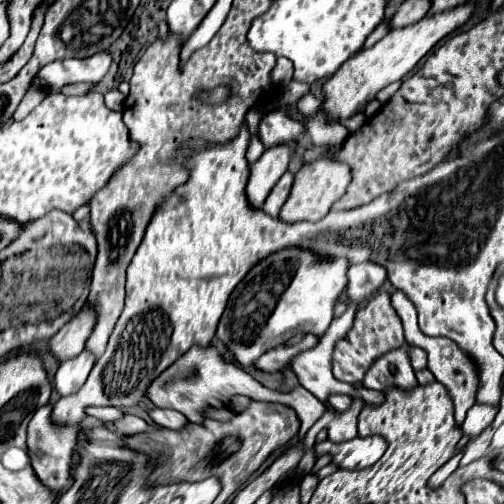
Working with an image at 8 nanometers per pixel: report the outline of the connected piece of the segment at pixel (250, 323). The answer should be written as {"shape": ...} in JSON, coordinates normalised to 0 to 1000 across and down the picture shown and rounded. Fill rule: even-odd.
{"shape":[[[595,492],[548,500],[508,524],[468,567],[437,631],[429,667],[480,726],[500,726],[524,698],[571,679],[583,663],[639,667],[663,631],[663,603],[690,563],[687,540],[687,512],[631,516],[627,504]],[[536,595],[548,603],[540,607]]]}

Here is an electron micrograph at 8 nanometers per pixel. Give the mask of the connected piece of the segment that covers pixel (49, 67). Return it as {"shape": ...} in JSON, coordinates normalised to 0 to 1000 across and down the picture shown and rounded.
{"shape":[[[198,103],[167,119],[155,119],[155,115],[111,119],[111,123],[91,127],[71,147],[67,167],[75,163],[75,171],[99,187],[123,183],[139,167],[163,167],[163,163],[187,167],[187,163],[198,163],[206,147],[214,143],[218,119],[222,115],[214,103]]]}

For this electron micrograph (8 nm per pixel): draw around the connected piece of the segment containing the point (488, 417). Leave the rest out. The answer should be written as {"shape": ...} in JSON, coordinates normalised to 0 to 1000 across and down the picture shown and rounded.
{"shape":[[[940,802],[929,821],[925,821],[925,833],[917,841],[917,861],[940,869],[948,865],[960,849],[968,849],[984,825],[988,810],[984,806],[968,806],[968,802]]]}

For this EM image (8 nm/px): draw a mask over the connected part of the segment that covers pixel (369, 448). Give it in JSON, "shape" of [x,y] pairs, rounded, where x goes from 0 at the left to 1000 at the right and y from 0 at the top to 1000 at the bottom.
{"shape":[[[730,865],[730,869],[702,869],[690,877],[659,881],[647,871],[623,883],[623,901],[633,907],[641,901],[659,905],[659,921],[683,933],[718,933],[750,917],[758,901],[766,897],[766,873],[754,865]]]}

